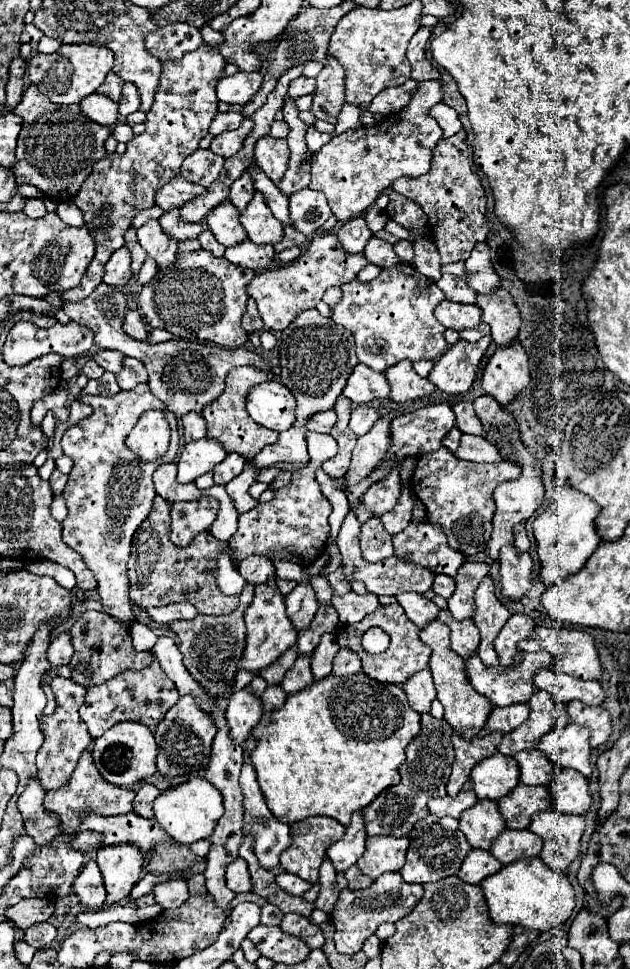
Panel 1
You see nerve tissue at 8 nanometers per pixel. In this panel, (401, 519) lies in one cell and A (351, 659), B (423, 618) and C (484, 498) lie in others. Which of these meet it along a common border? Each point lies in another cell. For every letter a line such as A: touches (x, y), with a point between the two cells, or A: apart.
A: apart
B: apart
C: touches (412, 491)

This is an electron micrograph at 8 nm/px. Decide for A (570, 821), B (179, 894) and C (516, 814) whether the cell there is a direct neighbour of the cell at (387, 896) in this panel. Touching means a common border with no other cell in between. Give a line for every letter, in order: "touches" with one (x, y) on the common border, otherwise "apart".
A: apart
B: apart
C: apart

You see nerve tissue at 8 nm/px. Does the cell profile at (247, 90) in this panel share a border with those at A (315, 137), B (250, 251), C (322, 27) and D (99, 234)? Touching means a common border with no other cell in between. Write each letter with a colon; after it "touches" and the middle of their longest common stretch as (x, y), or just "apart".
A: apart
B: apart
C: touches (255, 92)
D: touches (215, 91)

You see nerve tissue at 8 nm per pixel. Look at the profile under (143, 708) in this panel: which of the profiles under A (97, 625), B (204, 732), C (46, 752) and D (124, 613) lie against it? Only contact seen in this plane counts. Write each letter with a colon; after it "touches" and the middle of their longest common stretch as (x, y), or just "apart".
A: touches (121, 672)
B: touches (167, 710)
C: touches (81, 718)
D: apart

